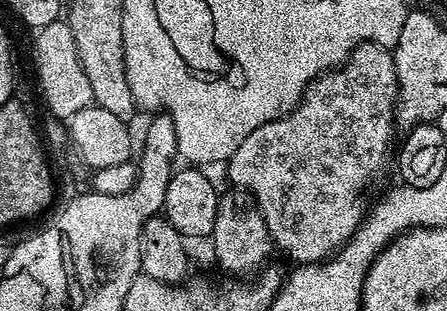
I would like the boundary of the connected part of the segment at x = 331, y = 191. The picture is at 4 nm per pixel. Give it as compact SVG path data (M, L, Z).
M363 43L360 47L355 47L351 56L339 67L333 67L330 71L318 75L303 90L303 96L299 99L299 103L289 114L282 115L279 119L274 119L257 129L253 129L253 133L249 133L249 137L245 137L245 141L241 141L241 145L237 145L237 153L233 153L231 158L226 160L225 168L227 167L227 175L231 178L230 186L246 191L254 199L255 205L261 209L261 213L265 217L265 225L267 232L271 234L272 244L278 250L280 247L292 259L292 264L306 265L308 263L321 263L324 259L330 259L335 252L341 250L351 240L355 230L362 225L365 214L363 190L382 173L383 166L387 163L387 154L390 151L392 154L393 144L396 142L395 102L398 96L399 78L395 68L394 54L388 48L376 43Z

